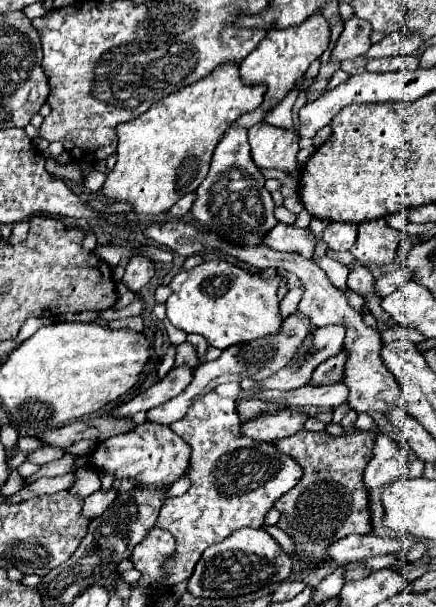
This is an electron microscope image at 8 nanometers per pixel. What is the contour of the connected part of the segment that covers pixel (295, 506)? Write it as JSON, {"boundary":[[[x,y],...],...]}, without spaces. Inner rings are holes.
{"boundary":[[[303,429],[273,443],[279,451],[289,453],[293,461],[303,467],[301,481],[275,501],[275,509],[281,511],[277,525],[295,541],[295,547],[305,561],[315,563],[327,559],[327,547],[333,541],[351,533],[365,535],[371,531],[367,491],[361,479],[369,459],[373,457],[373,441],[375,433],[371,431],[333,437],[327,431],[311,433]]]}

